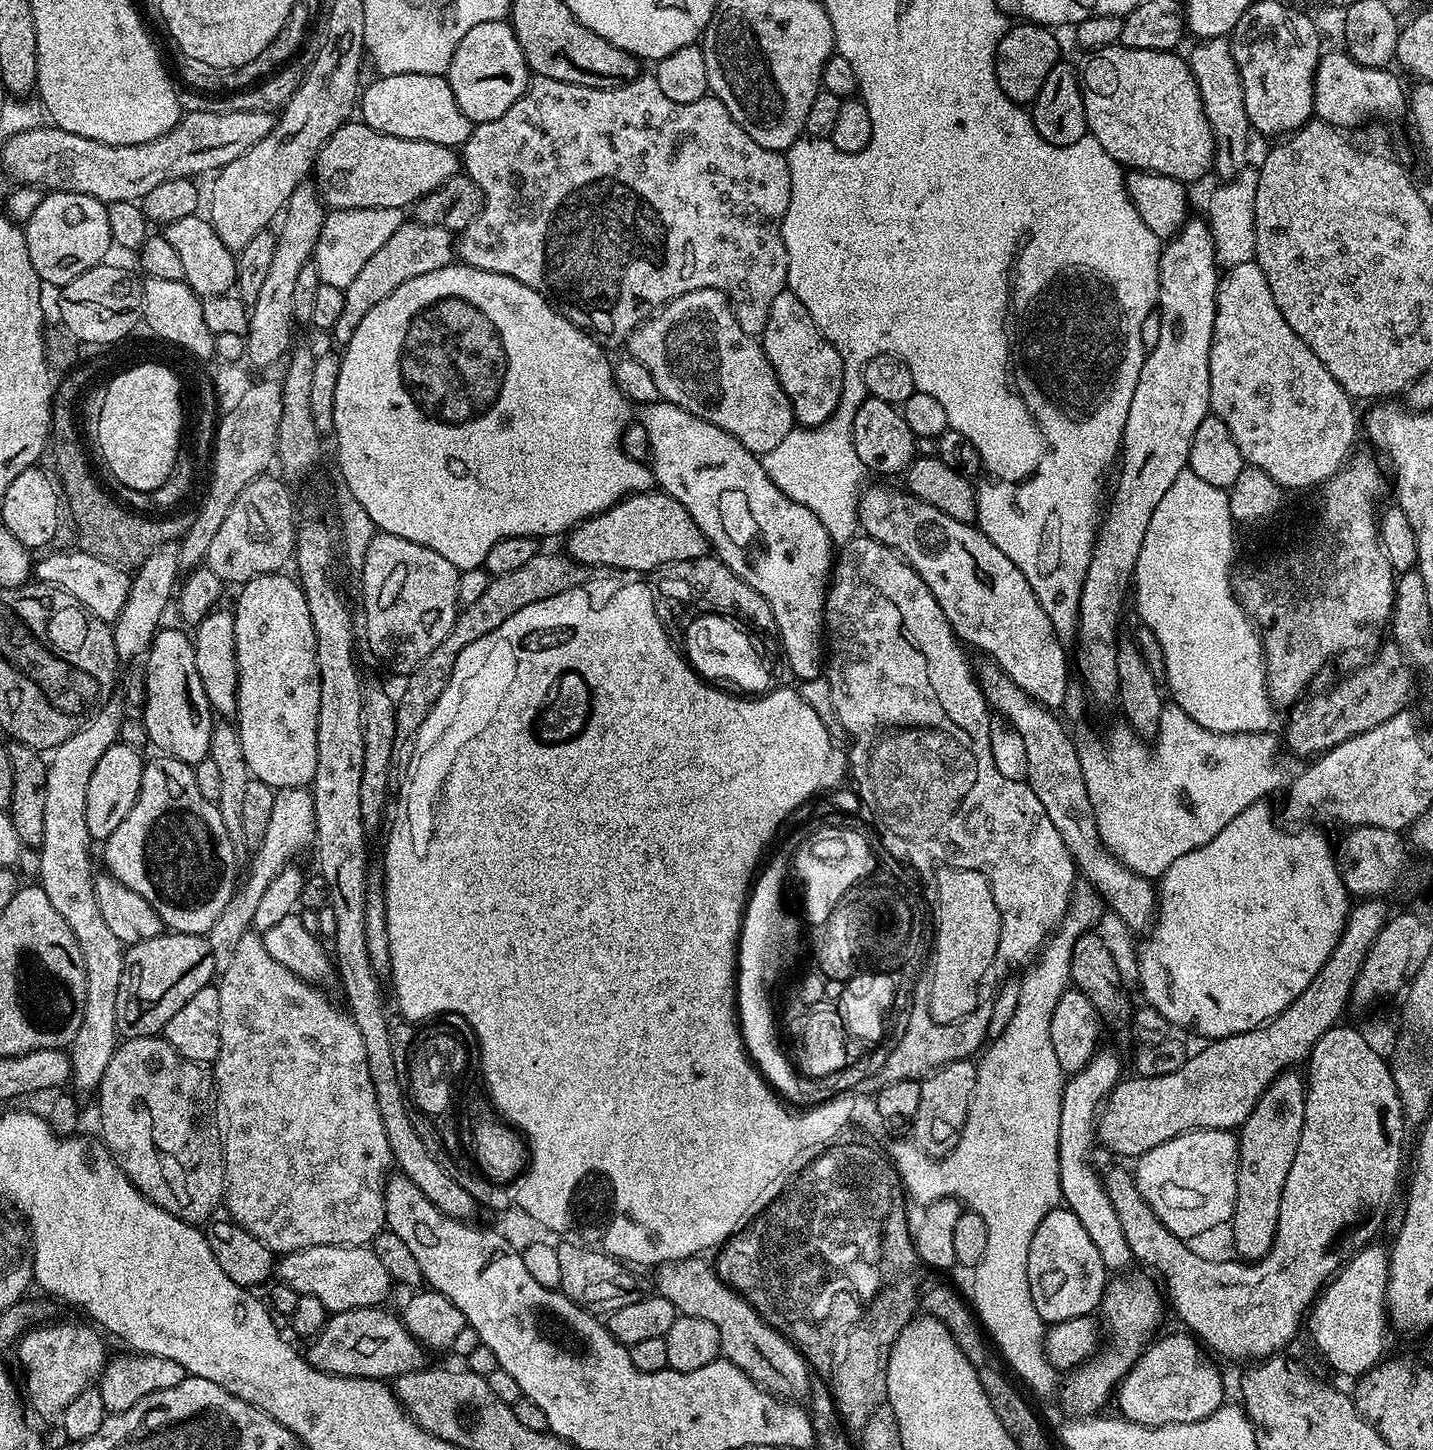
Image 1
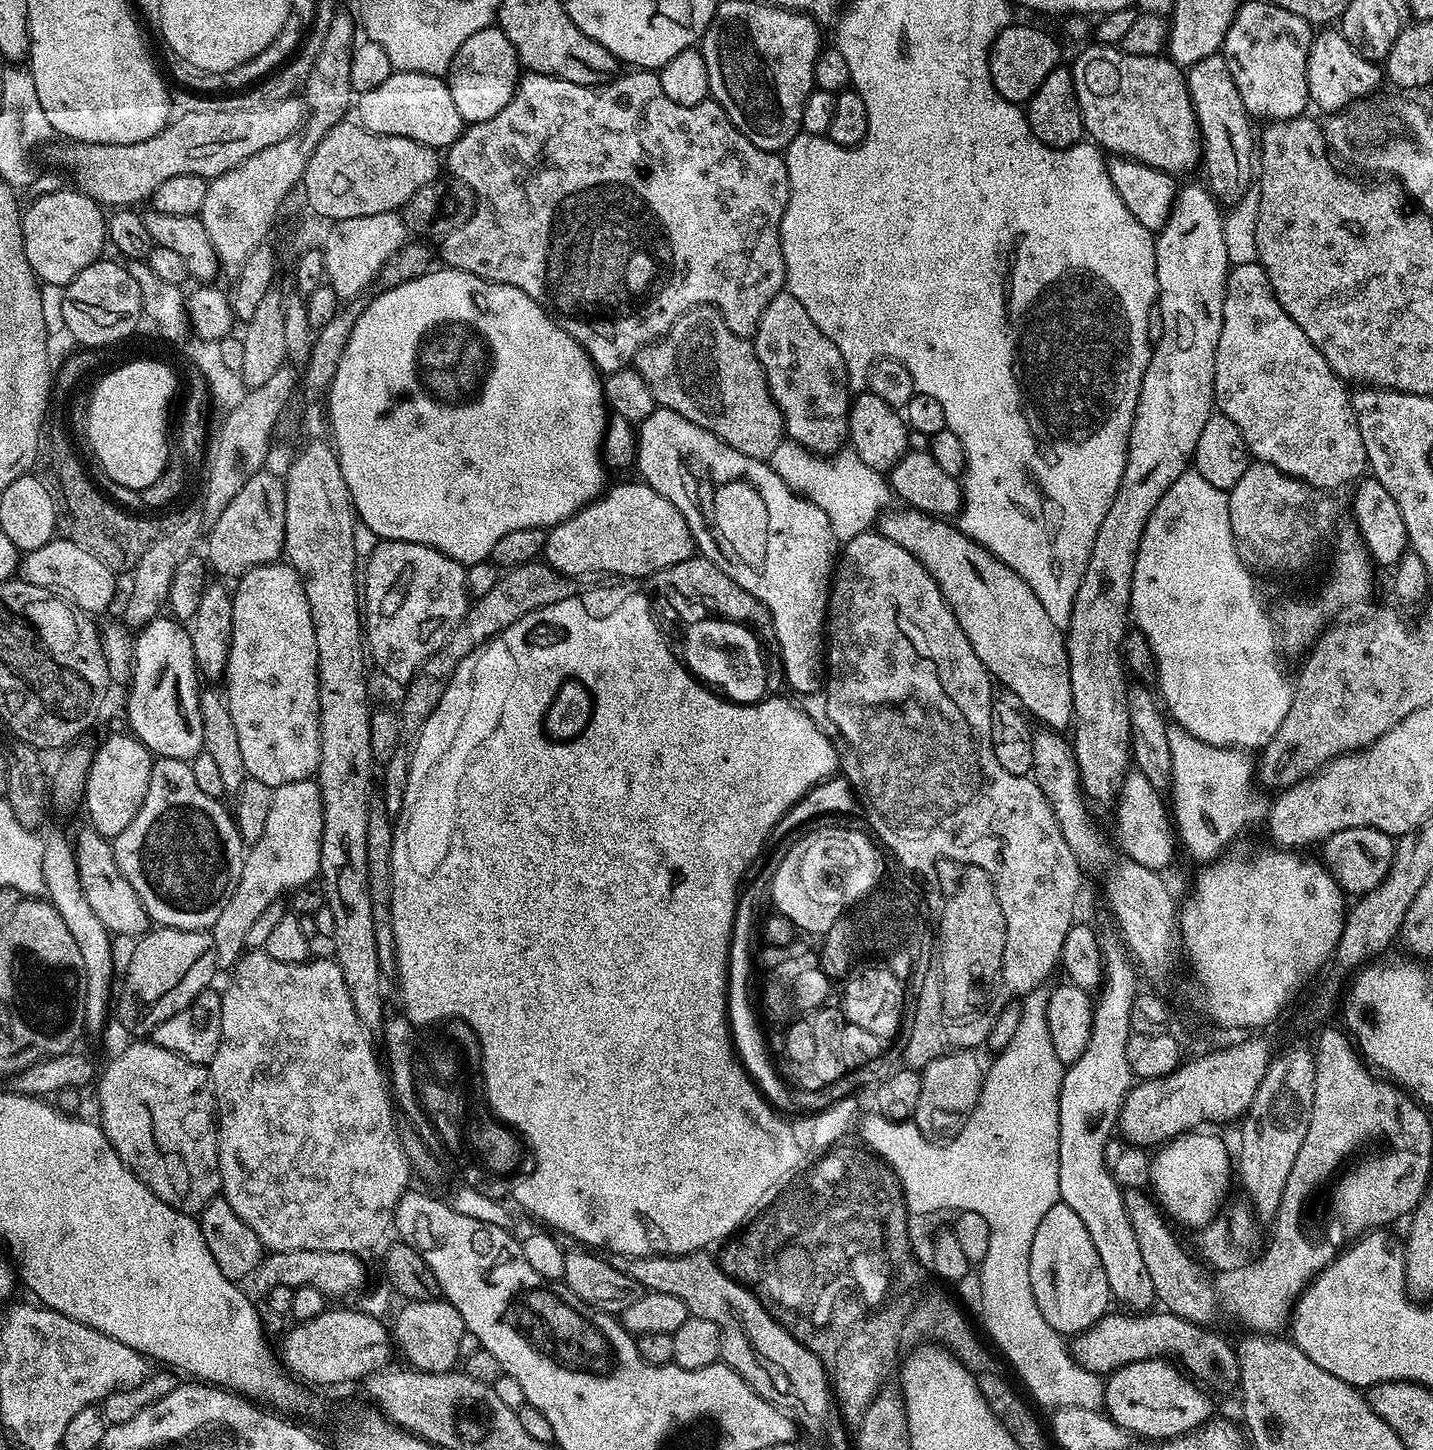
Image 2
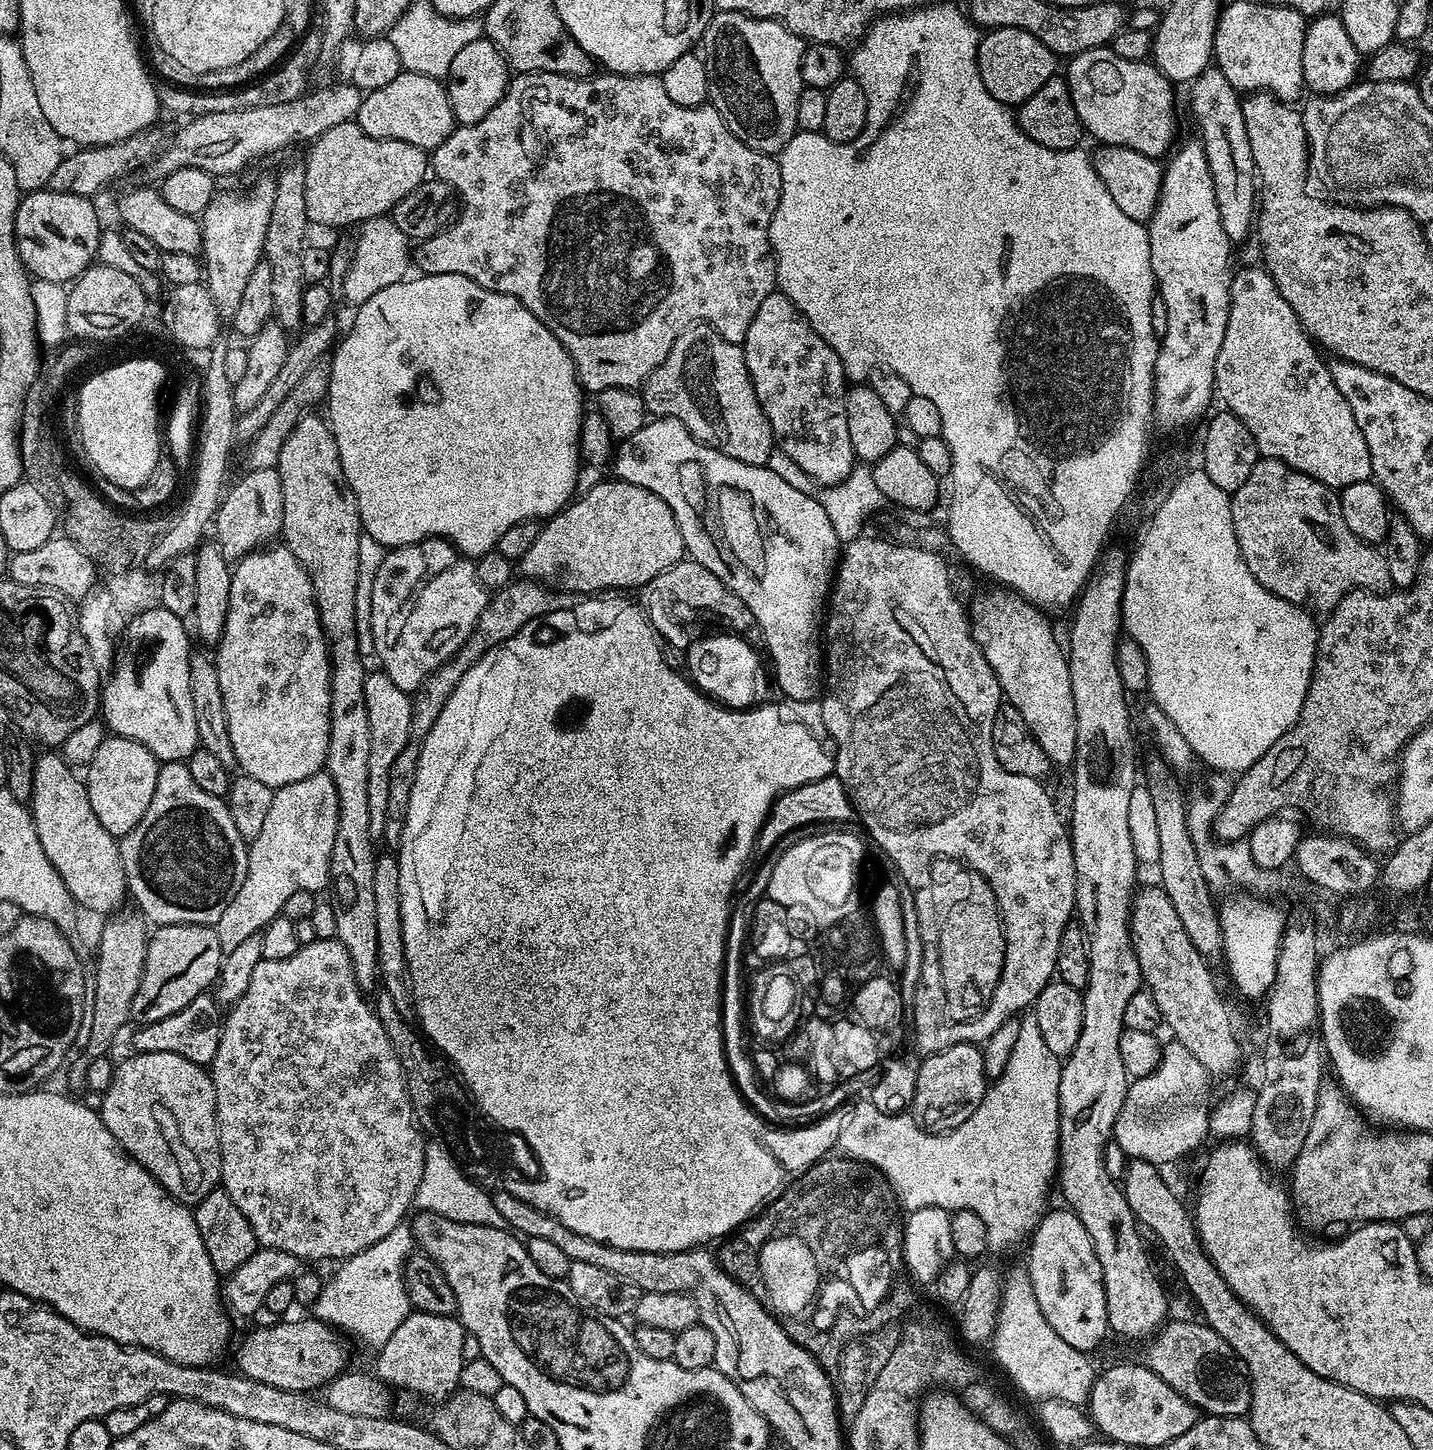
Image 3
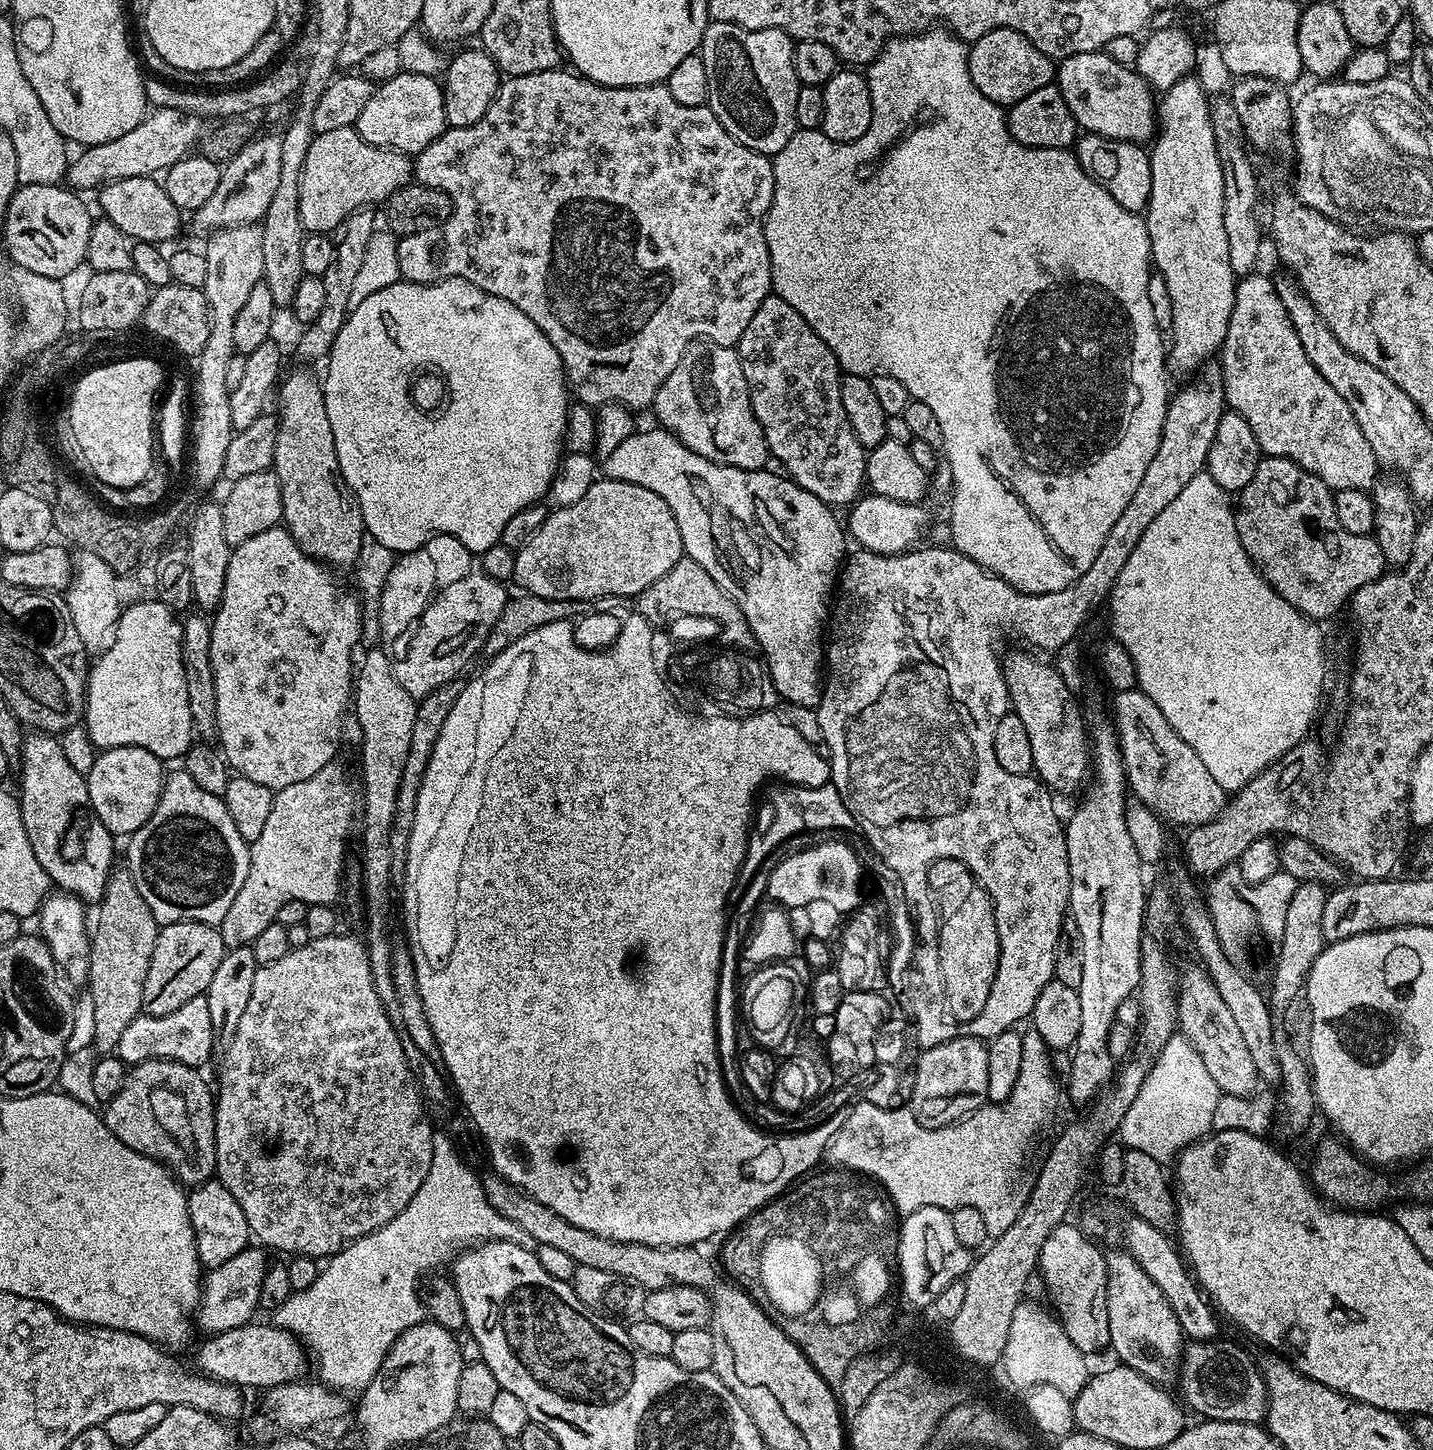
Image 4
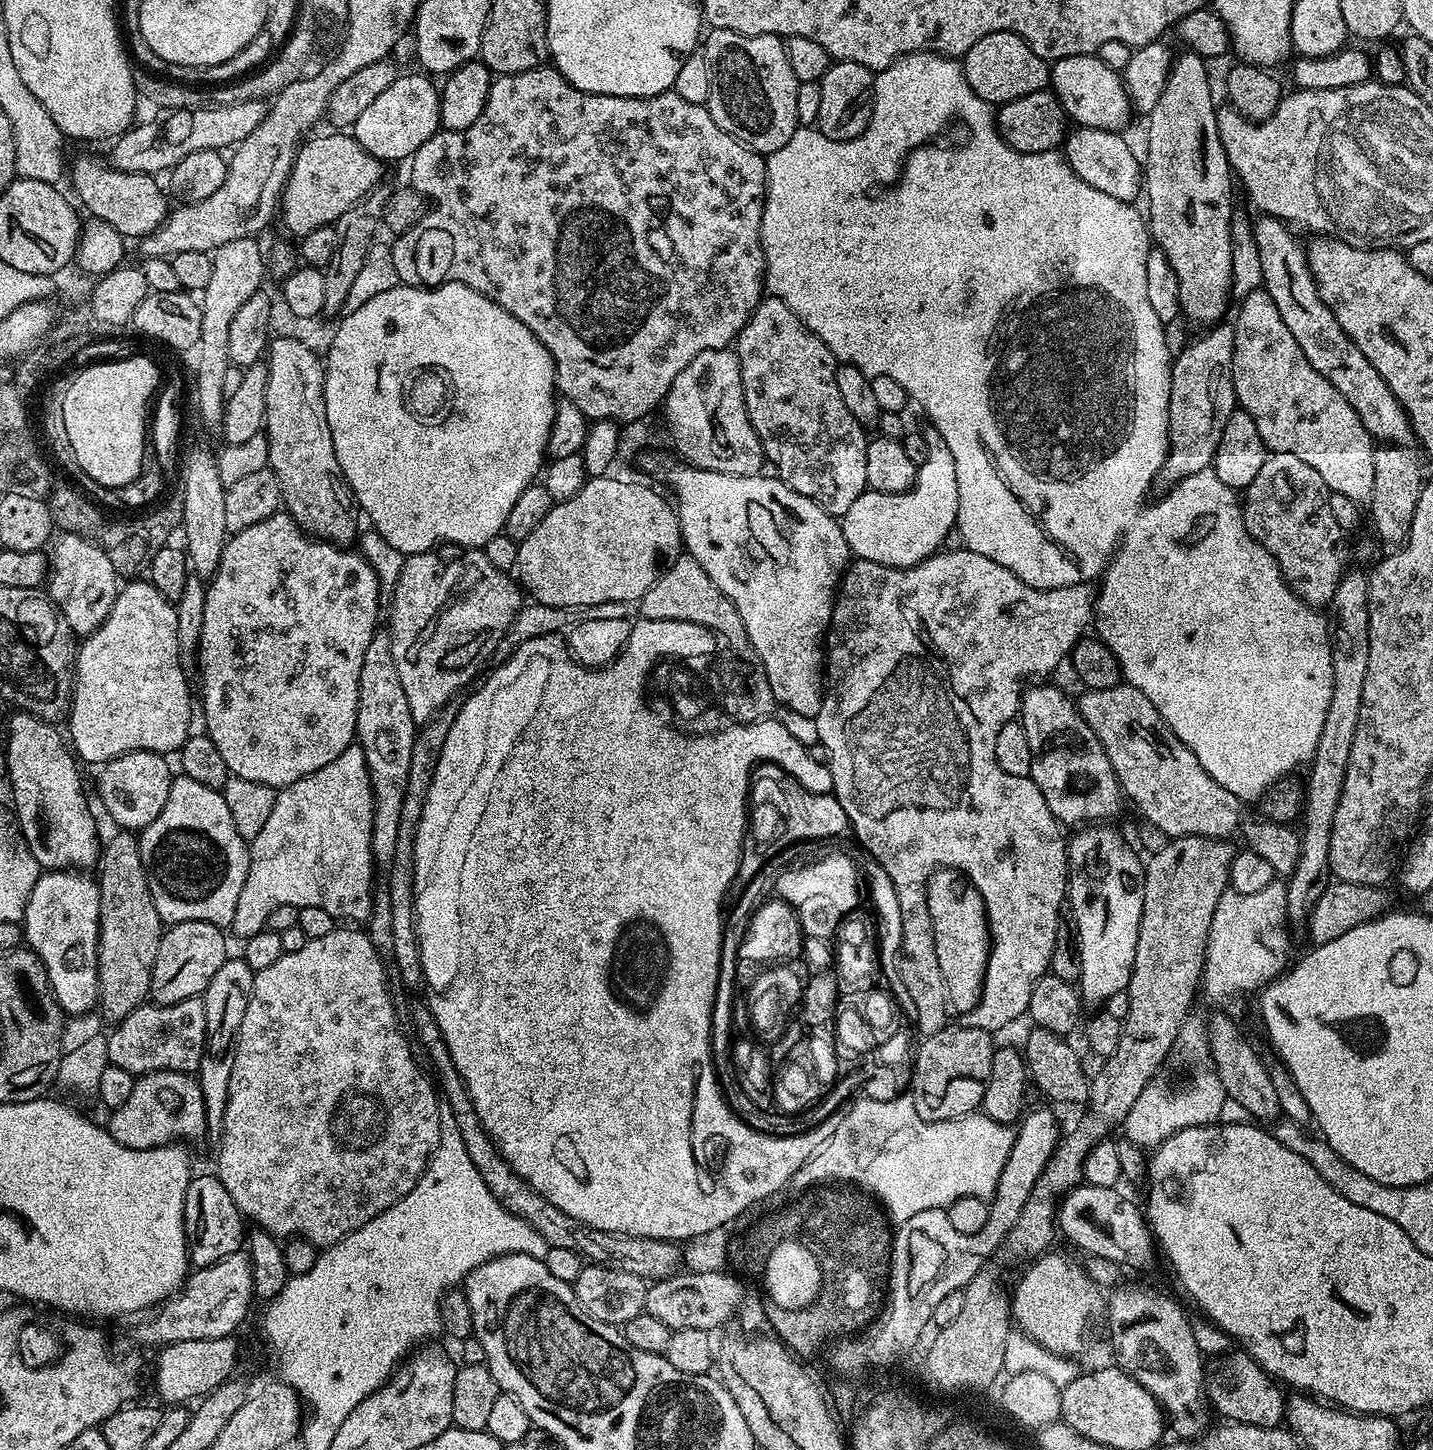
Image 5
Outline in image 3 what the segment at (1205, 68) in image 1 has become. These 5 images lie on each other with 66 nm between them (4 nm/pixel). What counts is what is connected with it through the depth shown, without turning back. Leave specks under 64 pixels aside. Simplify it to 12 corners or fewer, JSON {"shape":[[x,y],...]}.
{"shape":[[1210,66],[1190,85],[1218,218],[1253,235],[1258,177],[1242,96]]}

